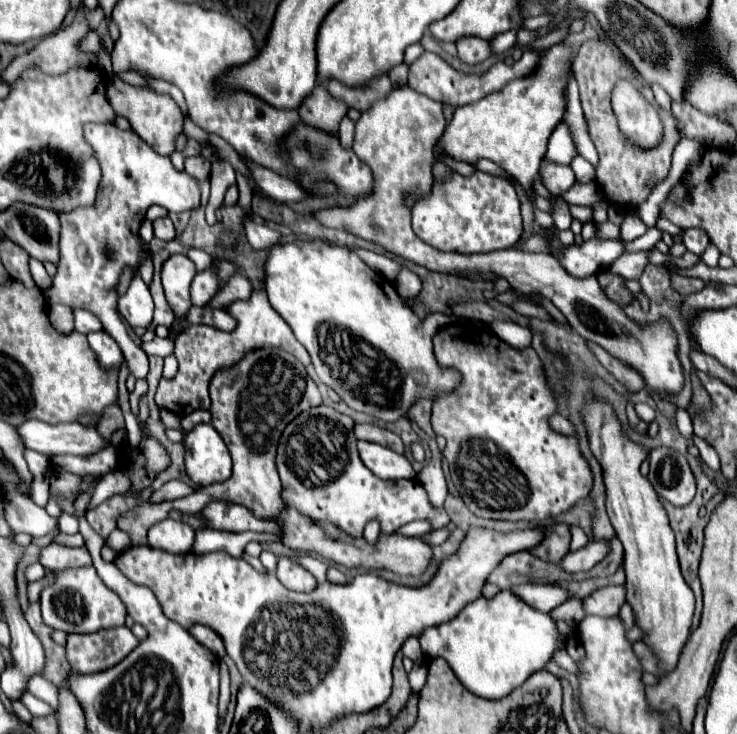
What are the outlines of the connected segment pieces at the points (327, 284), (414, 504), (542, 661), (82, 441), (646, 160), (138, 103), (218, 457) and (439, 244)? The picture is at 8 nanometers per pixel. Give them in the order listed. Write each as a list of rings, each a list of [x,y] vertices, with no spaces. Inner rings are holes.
[[[322,240],[288,242],[270,250],[264,262],[264,272],[264,286],[272,308],[284,318],[296,340],[308,350],[318,378],[350,408],[384,422],[396,422],[408,414],[416,400],[432,400],[434,396],[456,388],[460,374],[452,368],[440,368],[432,352],[432,336],[438,328],[450,322],[450,316],[436,312],[426,320],[418,320],[418,316],[404,304],[396,288],[384,276],[368,268],[354,250]]]
[[[330,406],[310,408],[310,412],[302,412],[288,424],[276,456],[280,480],[284,484],[284,502],[316,522],[332,522],[338,528],[344,528],[350,536],[362,536],[366,522],[372,518],[380,520],[382,532],[396,532],[400,526],[414,520],[428,520],[432,530],[444,528],[450,522],[446,510],[430,504],[428,494],[418,480],[380,480],[360,464],[352,428],[352,418]]]
[[[502,590],[490,600],[478,598],[448,624],[426,628],[418,640],[424,656],[442,656],[472,694],[490,700],[508,696],[530,674],[542,670],[560,648],[566,648],[550,614],[528,606],[512,590]]]
[[[28,420],[16,426],[24,448],[36,450],[40,454],[92,454],[106,446],[96,428],[84,428],[76,422],[72,424],[46,424],[38,420]]]
[[[608,36],[582,42],[578,56],[576,56],[576,64],[574,64],[574,74],[576,74],[578,88],[580,88],[580,102],[582,102],[584,118],[588,122],[588,132],[590,132],[590,138],[592,138],[596,150],[598,150],[598,166],[594,168],[594,172],[596,172],[594,180],[596,180],[598,188],[602,190],[606,200],[610,200],[614,204],[618,202],[618,206],[622,210],[632,208],[632,204],[640,206],[650,196],[654,186],[660,184],[662,180],[666,180],[666,176],[670,172],[672,152],[682,138],[678,120],[674,118],[672,112],[666,112],[656,104],[650,86],[638,82],[642,78],[638,76],[636,68],[628,60],[624,60],[622,52],[616,48],[616,44]],[[618,78],[626,78],[632,84],[636,84],[638,90],[648,98],[648,102],[654,104],[654,108],[658,110],[658,114],[664,122],[664,142],[658,148],[638,150],[638,148],[630,148],[622,142],[616,142],[616,116],[610,106],[610,94],[612,94],[612,88]]]
[[[108,86],[108,96],[112,108],[118,116],[126,116],[134,132],[160,156],[170,156],[176,150],[176,138],[182,134],[184,118],[176,102],[166,94],[156,94],[154,90],[136,86]]]
[[[196,424],[184,438],[186,474],[194,486],[210,486],[230,478],[232,460],[212,424]],[[202,434],[202,436],[192,436]]]
[[[476,170],[470,176],[460,176],[458,172],[452,172],[448,178],[434,182],[432,192],[428,196],[416,200],[416,204],[412,206],[412,230],[420,240],[442,252],[458,250],[460,254],[488,254],[494,250],[512,248],[524,230],[520,214],[520,198],[514,186],[500,176],[492,176],[480,170]]]

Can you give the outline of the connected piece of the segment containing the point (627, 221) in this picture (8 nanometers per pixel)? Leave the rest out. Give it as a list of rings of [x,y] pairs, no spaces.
[[[628,214],[628,216],[624,218],[622,226],[620,226],[620,238],[622,238],[624,242],[630,242],[630,240],[640,238],[646,230],[648,230],[648,228],[644,228],[644,224],[642,224],[642,220],[638,220],[638,216]]]

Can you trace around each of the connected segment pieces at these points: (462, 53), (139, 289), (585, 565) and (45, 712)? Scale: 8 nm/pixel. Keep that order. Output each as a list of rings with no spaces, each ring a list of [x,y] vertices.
[[[464,38],[456,46],[458,46],[460,60],[470,64],[470,66],[474,66],[478,62],[484,62],[492,54],[490,44],[484,44],[484,40],[476,40],[476,38]]]
[[[134,276],[128,292],[124,296],[120,296],[118,310],[132,328],[136,328],[136,326],[148,328],[152,324],[154,302],[152,302],[148,286],[142,282],[140,276]]]
[[[594,540],[594,542],[588,542],[578,552],[568,552],[568,556],[560,564],[568,572],[580,572],[580,570],[586,572],[586,570],[594,568],[600,560],[604,560],[608,552],[610,552],[610,542],[608,540]]]
[[[28,694],[28,696],[24,696],[24,700],[22,700],[22,704],[34,714],[34,716],[42,716],[42,718],[46,718],[46,716],[50,716],[50,714],[54,714],[54,710],[46,704],[46,702],[42,702],[42,700],[38,700],[36,696],[32,696],[32,694]]]

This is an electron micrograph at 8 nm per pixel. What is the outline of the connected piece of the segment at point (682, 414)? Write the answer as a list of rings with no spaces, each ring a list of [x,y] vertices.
[[[678,407],[676,414],[677,427],[680,434],[686,438],[689,445],[693,445],[692,436],[694,435],[691,418],[684,408]]]

